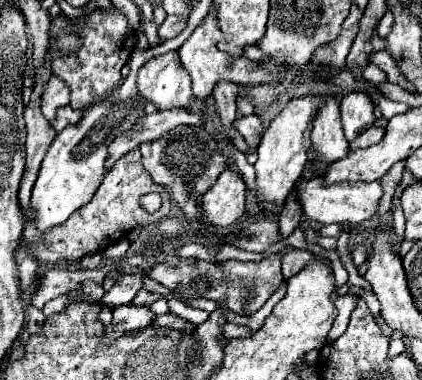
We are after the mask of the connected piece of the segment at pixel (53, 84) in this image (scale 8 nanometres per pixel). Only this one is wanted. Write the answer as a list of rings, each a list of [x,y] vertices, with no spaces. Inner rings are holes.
[[[52,76],[44,94],[42,94],[42,114],[44,114],[44,118],[48,122],[54,122],[58,108],[68,106],[68,102],[70,102],[68,98],[70,98],[68,86],[64,86],[64,82],[60,82],[56,76]]]

